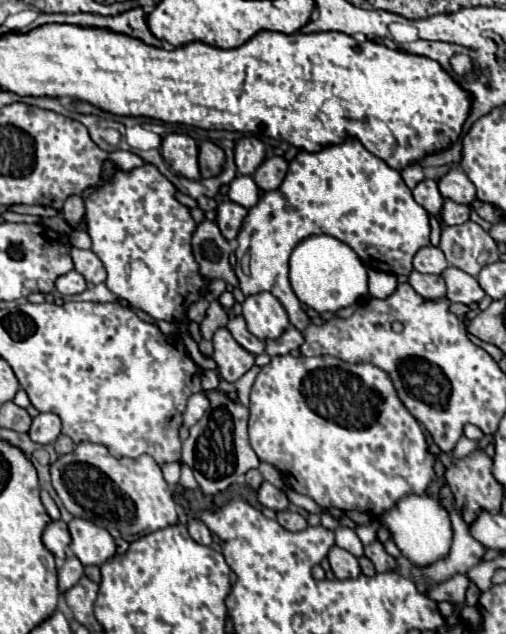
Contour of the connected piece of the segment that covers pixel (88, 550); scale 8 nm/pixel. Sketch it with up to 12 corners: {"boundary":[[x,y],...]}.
{"boundary":[[91,521],[69,523],[73,555],[87,567],[115,557],[115,539]]}

